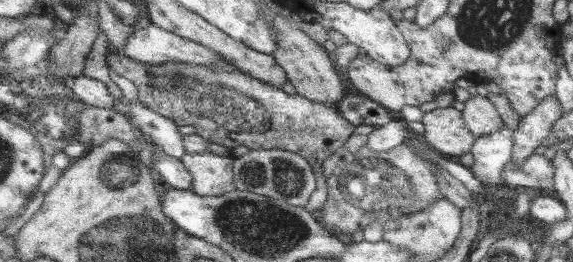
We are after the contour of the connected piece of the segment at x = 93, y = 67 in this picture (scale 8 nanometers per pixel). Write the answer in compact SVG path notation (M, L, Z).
M98 28L98 34L90 54L88 54L86 62L84 62L84 72L82 74L104 83L112 100L120 103L123 97L122 90L111 79L106 61L106 54L110 50L109 40L101 28Z

